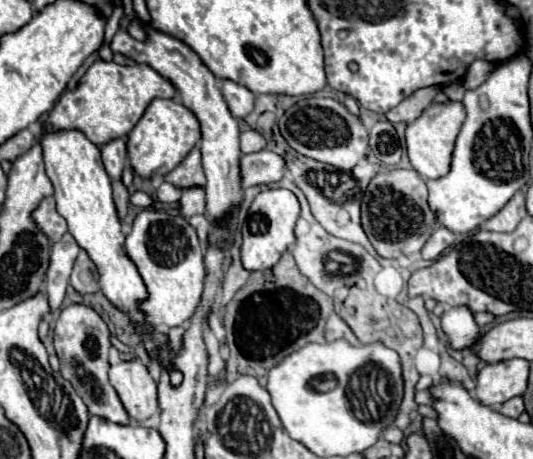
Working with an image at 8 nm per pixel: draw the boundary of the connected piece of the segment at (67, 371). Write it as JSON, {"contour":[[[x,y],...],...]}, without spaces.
{"contour":[[[72,303],[62,309],[56,327],[54,327],[54,349],[60,359],[60,375],[70,381],[74,391],[86,403],[90,415],[104,417],[112,423],[128,425],[132,423],[130,415],[126,413],[118,393],[108,381],[108,349],[110,349],[110,331],[104,319],[90,307]]]}

